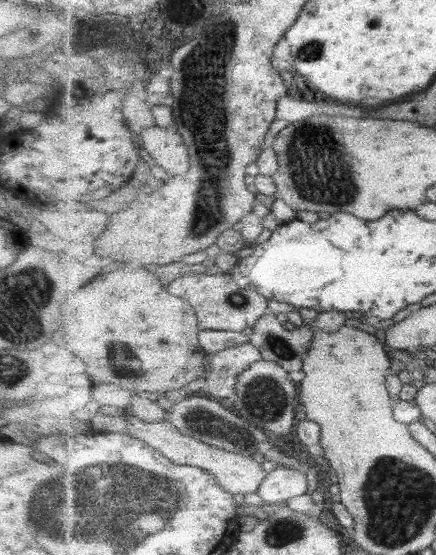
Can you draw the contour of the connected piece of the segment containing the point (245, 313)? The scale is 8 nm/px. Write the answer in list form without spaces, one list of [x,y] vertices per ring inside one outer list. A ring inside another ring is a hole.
[[[184,273],[174,279],[168,288],[170,294],[187,300],[195,308],[201,330],[241,332],[254,327],[264,314],[269,313],[268,298],[251,289],[242,289],[232,274]]]

